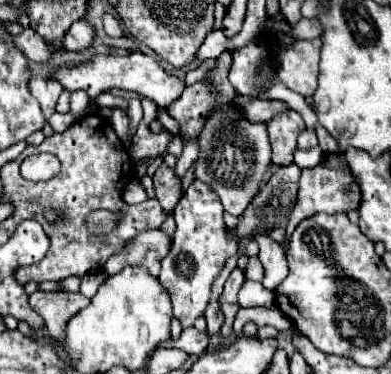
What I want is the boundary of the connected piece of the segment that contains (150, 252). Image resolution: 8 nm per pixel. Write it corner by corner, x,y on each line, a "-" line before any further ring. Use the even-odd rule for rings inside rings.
145,231
133,237
133,241
129,241
127,245
129,247
125,247
123,253
109,257
109,261
105,263
105,273
109,277
125,267
135,265
145,267
153,277
157,277
161,271
161,259
169,253
171,239
161,231

